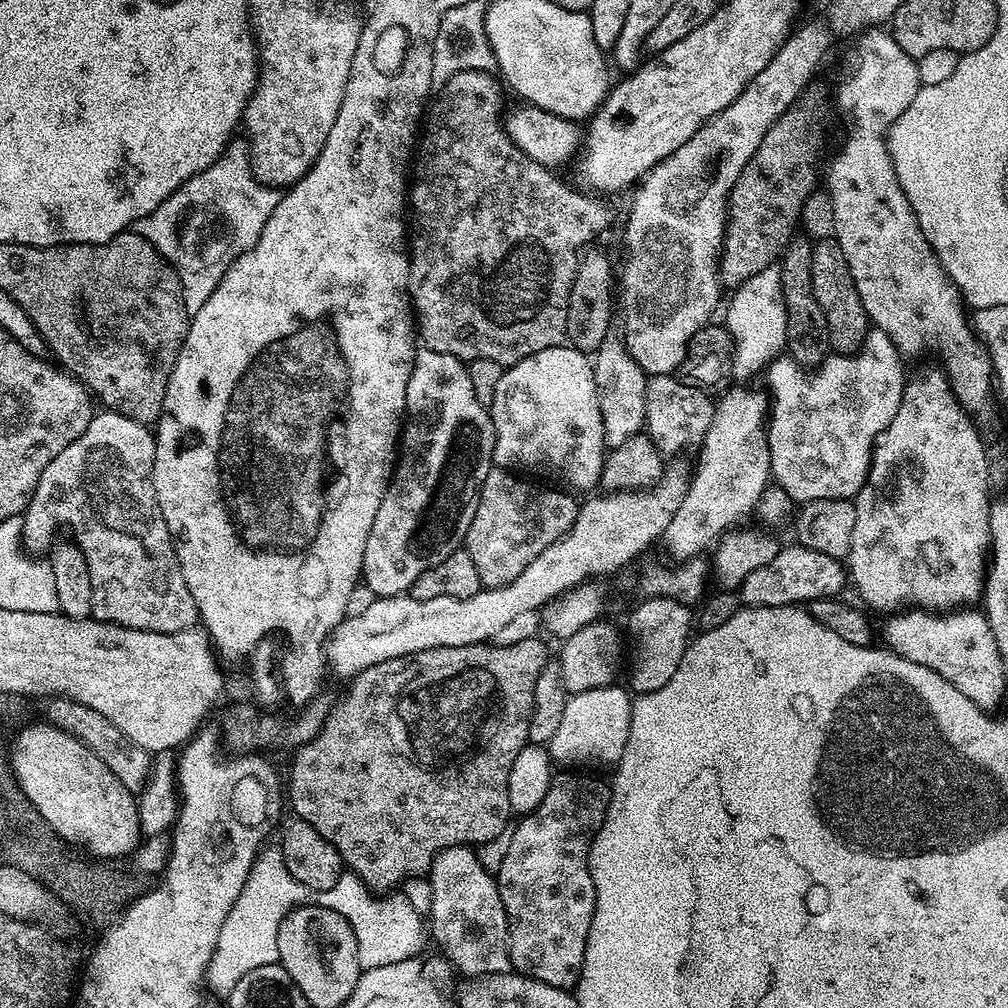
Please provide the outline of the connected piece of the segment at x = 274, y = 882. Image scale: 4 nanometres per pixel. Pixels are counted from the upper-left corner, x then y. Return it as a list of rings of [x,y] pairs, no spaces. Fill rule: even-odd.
[[[265,847],[256,857],[250,870],[250,878],[238,896],[238,902],[230,910],[226,922],[222,922],[222,934],[218,934],[218,946],[212,955],[208,967],[207,983],[216,988],[231,990],[250,970],[258,970],[258,966],[270,966],[279,961],[278,930],[285,916],[293,908],[305,903],[306,889],[292,876],[280,876],[279,847]]]

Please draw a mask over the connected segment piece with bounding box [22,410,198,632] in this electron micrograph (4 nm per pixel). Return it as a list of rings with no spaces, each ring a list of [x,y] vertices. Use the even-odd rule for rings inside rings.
[[[100,410],[93,415],[90,426],[82,430],[82,434],[46,470],[42,470],[42,478],[38,478],[38,486],[32,491],[32,497],[28,507],[22,513],[24,522],[23,547],[32,554],[44,554],[52,548],[57,539],[56,527],[59,524],[68,524],[72,531],[71,539],[80,548],[85,556],[86,564],[90,572],[90,584],[93,586],[93,606],[92,616],[98,620],[105,620],[107,624],[117,624],[123,628],[137,628],[143,632],[181,632],[193,627],[197,623],[198,613],[196,603],[190,594],[190,586],[186,586],[186,578],[182,578],[182,566],[180,559],[176,556],[176,545],[170,530],[166,526],[166,518],[162,518],[162,506],[158,506],[158,494],[154,494],[154,478],[152,477],[152,467],[154,466],[154,450],[156,449],[156,437],[145,425],[134,422],[117,412]]]

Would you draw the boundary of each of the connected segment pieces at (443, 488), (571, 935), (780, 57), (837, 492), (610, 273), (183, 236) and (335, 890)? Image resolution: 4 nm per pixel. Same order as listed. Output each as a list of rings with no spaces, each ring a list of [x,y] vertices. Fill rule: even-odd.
[[[421,347],[417,351],[416,358],[412,362],[412,373],[410,374],[410,382],[406,386],[406,406],[404,407],[405,417],[402,421],[402,431],[400,434],[400,442],[398,445],[398,455],[396,462],[392,470],[392,479],[388,481],[388,489],[386,494],[382,498],[382,506],[378,506],[378,514],[374,514],[374,526],[370,526],[370,538],[366,538],[366,554],[362,558],[362,582],[370,590],[374,590],[376,597],[382,596],[396,596],[407,593],[414,586],[414,582],[418,578],[422,578],[422,574],[426,574],[426,570],[430,570],[430,566],[438,566],[438,562],[442,562],[445,558],[450,558],[450,554],[461,551],[464,539],[466,538],[466,530],[470,530],[470,522],[474,522],[474,510],[478,510],[478,498],[480,497],[480,491],[482,490],[482,482],[486,482],[486,474],[494,467],[494,461],[492,459],[492,451],[494,450],[494,442],[496,441],[496,431],[492,425],[492,413],[482,402],[478,402],[478,397],[474,395],[474,386],[470,383],[470,374],[468,373],[468,365],[465,361],[459,360],[456,356],[450,354],[442,354],[441,352],[435,352],[426,347]]]
[[[572,770],[557,771],[546,790],[546,798],[542,798],[532,812],[523,813],[515,821],[506,858],[502,858],[494,872],[508,919],[508,956],[512,960],[512,968],[519,975],[563,990],[575,989],[580,981],[590,922],[596,909],[596,891],[588,869],[588,850],[592,847],[592,839],[604,825],[610,788],[605,781],[603,784],[592,776],[595,775],[577,774]]]
[[[808,24],[799,28],[789,35],[774,58],[770,58],[766,70],[754,77],[726,110],[706,120],[690,142],[682,142],[674,154],[655,164],[635,189],[636,197],[624,224],[624,265],[618,268],[618,324],[624,327],[625,350],[648,376],[675,373],[684,361],[690,338],[715,317],[712,315],[720,304],[722,293],[718,265],[730,190],[734,182],[738,182],[742,166],[750,162],[750,154],[758,150],[758,142],[766,138],[766,130],[770,130],[770,126],[774,126],[780,115],[809,87],[808,79],[828,48],[828,32],[822,25]]]
[[[871,327],[865,334],[860,347],[853,353],[832,352],[824,357],[813,368],[805,368],[793,361],[789,356],[779,356],[774,358],[765,369],[766,384],[768,386],[769,418],[766,422],[765,436],[768,444],[769,473],[775,485],[781,489],[791,499],[798,504],[805,504],[810,501],[853,499],[860,492],[869,474],[869,466],[872,464],[872,447],[875,444],[877,434],[886,428],[893,421],[894,415],[901,405],[901,396],[904,393],[906,375],[904,376],[903,359],[900,352],[890,341],[889,335],[881,328]]]
[[[597,246],[584,249],[578,270],[574,274],[574,286],[570,286],[570,302],[566,326],[567,343],[585,354],[595,353],[610,334],[608,328],[614,324],[614,264]]]
[[[236,138],[213,164],[206,166],[206,170],[190,177],[181,188],[174,190],[174,194],[167,196],[150,215],[135,221],[134,230],[140,236],[146,237],[172,265],[180,279],[184,305],[191,314],[202,310],[202,302],[206,302],[206,298],[214,294],[218,282],[222,282],[229,266],[243,252],[256,245],[262,234],[262,226],[270,222],[270,214],[274,214],[274,206],[278,206],[280,197],[281,193],[275,187],[262,183],[252,172],[245,141]]]
[[[345,871],[332,889],[315,893],[314,899],[319,907],[334,908],[348,920],[358,942],[361,969],[394,966],[394,962],[406,962],[423,953],[420,951],[424,948],[424,936],[426,940],[425,917],[410,906],[403,894],[384,894],[377,898],[360,877]]]

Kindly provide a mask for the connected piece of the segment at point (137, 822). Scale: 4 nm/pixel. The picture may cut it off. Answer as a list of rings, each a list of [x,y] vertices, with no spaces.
[[[34,723],[20,728],[16,745],[12,744],[10,748],[13,774],[34,808],[69,845],[82,844],[96,856],[128,856],[135,848],[137,851],[142,844],[142,819],[133,792],[126,790],[126,786],[118,782],[114,770],[110,770],[110,766],[106,766],[106,762],[102,762],[102,758],[98,758],[98,754],[94,754],[90,746],[53,724]]]

